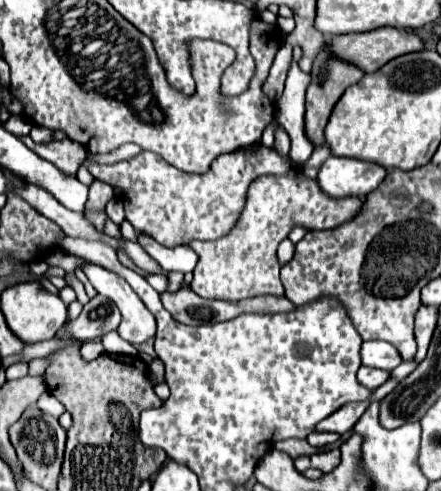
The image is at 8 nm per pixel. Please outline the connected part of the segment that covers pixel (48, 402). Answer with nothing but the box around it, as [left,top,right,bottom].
[37,392,65,418]

